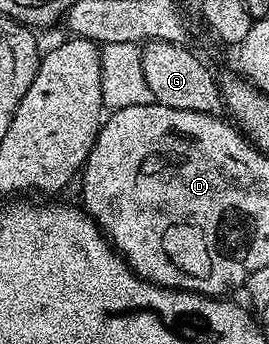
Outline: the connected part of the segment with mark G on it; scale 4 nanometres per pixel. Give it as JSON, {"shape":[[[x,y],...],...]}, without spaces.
{"shape":[[[149,40],[141,49],[144,78],[157,103],[170,109],[192,110],[193,112],[217,113],[223,107],[219,81],[207,66],[184,44],[165,40]]]}

